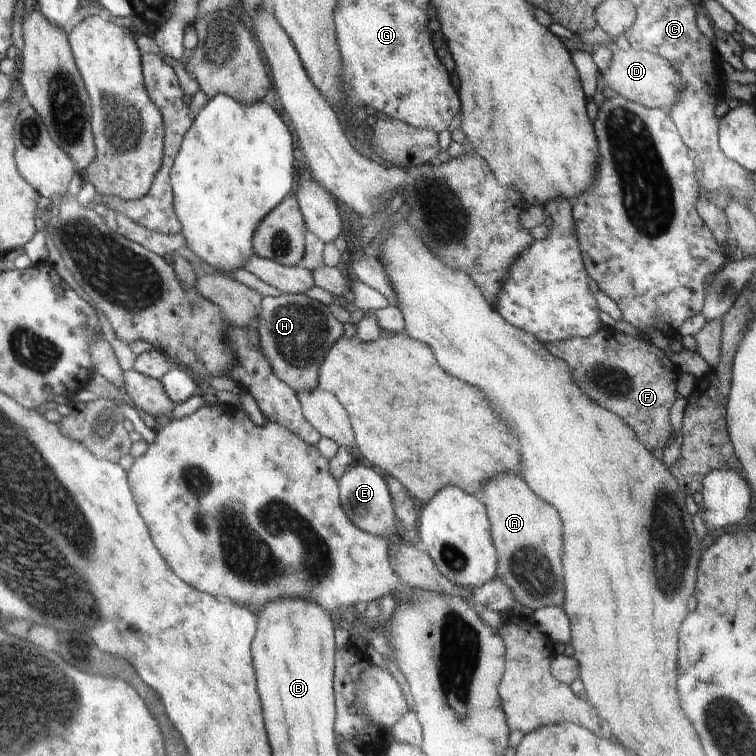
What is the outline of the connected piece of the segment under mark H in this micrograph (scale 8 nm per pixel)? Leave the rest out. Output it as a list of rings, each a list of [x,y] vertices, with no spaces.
[[[281,293],[264,297],[257,314],[259,346],[275,375],[296,394],[318,386],[318,368],[330,347],[344,334],[344,324],[333,315],[334,309],[302,293]]]

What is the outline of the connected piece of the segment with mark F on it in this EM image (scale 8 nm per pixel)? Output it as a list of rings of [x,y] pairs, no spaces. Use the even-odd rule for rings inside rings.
[[[601,325],[601,328],[593,334],[592,337],[574,337],[565,341],[554,341],[552,344],[546,344],[546,348],[558,358],[562,358],[570,370],[578,386],[594,398],[600,406],[604,406],[617,414],[634,432],[637,434],[639,441],[647,448],[648,451],[664,448],[671,440],[670,425],[670,408],[677,399],[677,379],[680,372],[667,356],[665,351],[656,347],[646,338],[630,336],[619,332],[615,328],[607,325]]]

